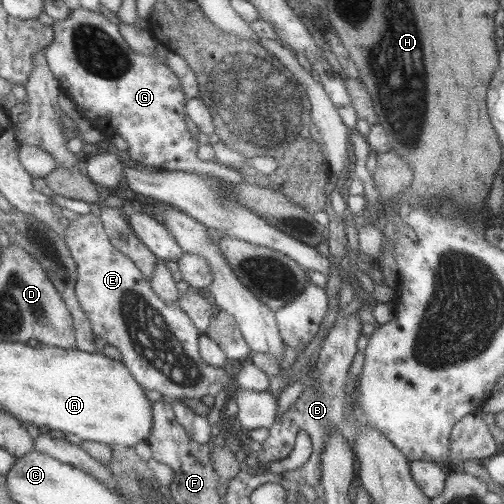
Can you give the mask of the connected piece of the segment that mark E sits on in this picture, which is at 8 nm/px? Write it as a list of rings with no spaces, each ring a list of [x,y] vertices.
[[[87,213],[84,215],[78,215],[78,219],[71,221],[69,227],[66,229],[64,234],[66,245],[70,249],[72,258],[76,261],[77,264],[77,283],[75,284],[75,293],[78,297],[79,303],[83,308],[83,311],[86,313],[86,316],[91,322],[91,327],[93,333],[100,338],[105,338],[107,344],[112,344],[116,346],[122,354],[122,362],[124,366],[128,368],[130,374],[136,379],[138,384],[141,384],[142,387],[156,390],[160,392],[163,398],[170,402],[176,401],[178,398],[202,398],[209,394],[210,396],[215,397],[218,392],[225,392],[222,388],[226,388],[226,394],[230,397],[233,395],[234,390],[238,389],[236,385],[236,380],[226,373],[223,367],[220,366],[210,366],[207,362],[204,362],[204,359],[199,353],[199,343],[198,340],[201,337],[202,333],[196,328],[196,325],[192,322],[192,319],[180,308],[180,305],[177,302],[165,302],[160,296],[158,296],[151,287],[150,281],[146,280],[141,273],[141,270],[134,264],[133,260],[130,260],[128,256],[124,255],[122,252],[119,252],[111,243],[108,238],[107,232],[103,227],[102,219],[98,216],[95,216],[92,213]]]

